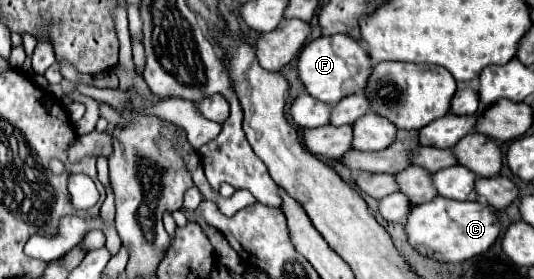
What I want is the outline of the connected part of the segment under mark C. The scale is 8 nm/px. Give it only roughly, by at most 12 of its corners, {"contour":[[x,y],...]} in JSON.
{"contour":[[435,197],[411,209],[419,253],[459,263],[501,235],[487,203]]}

